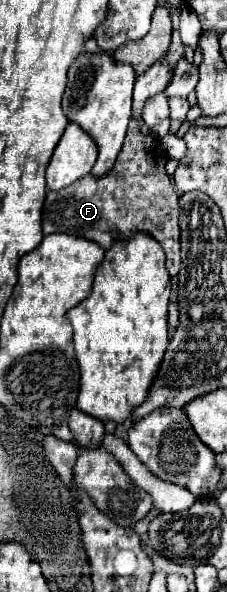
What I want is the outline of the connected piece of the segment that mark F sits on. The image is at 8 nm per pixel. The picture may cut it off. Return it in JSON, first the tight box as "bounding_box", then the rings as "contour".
{"bounding_box":[42,122,180,276],"contour":[[[130,122],[124,146],[110,174],[92,178],[86,174],[64,190],[46,194],[42,210],[42,232],[48,234],[74,234],[98,242],[102,248],[114,240],[128,238],[134,230],[144,230],[162,242],[166,250],[166,268],[172,276],[180,270],[180,228],[178,228],[178,194],[172,178],[166,174],[164,164],[168,156],[160,140],[144,136],[136,122]]]}

